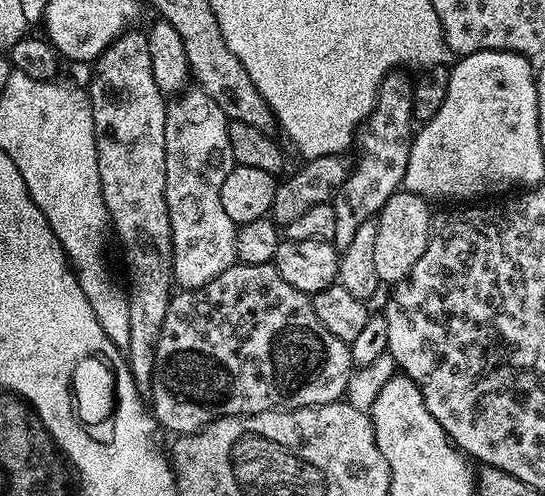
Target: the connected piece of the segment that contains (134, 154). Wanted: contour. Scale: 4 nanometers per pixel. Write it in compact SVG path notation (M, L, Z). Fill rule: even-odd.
M129 29L102 52L95 60L96 72L92 84L86 87L88 100L92 103L92 116L96 126L98 149L98 177L102 181L102 197L108 210L111 230L116 231L128 254L132 266L132 291L130 309L130 345L126 349L128 368L137 387L151 388L152 374L158 353L158 337L162 337L162 321L166 321L168 300L174 291L172 273L172 226L168 216L168 203L164 199L166 189L166 95L154 81L150 63L149 46L143 30Z

